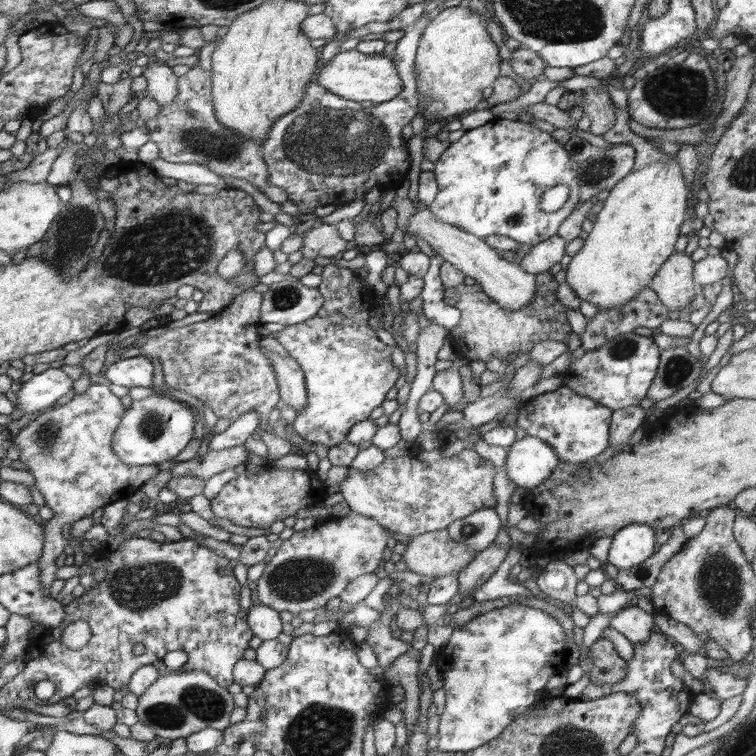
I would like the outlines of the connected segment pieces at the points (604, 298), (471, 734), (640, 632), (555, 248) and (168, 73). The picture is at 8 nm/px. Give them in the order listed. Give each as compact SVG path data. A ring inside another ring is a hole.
M668 154L666 162L650 163L628 174L608 192L583 247L564 268L566 281L579 299L592 302L598 311L632 301L674 252L688 206L688 186L676 155Z
M517 602L477 615L457 626L449 642L439 647L434 656L442 672L445 690L445 708L440 715L438 750L442 752L470 752L482 744L498 738L524 711L534 706L542 692L548 692L550 680L558 673L568 672L570 650L567 648L566 630L556 618L542 609Z
M635 602L618 611L610 619L609 627L624 634L634 648L643 644L648 639L648 635L656 630L653 615L638 607Z
M557 234L532 246L520 265L526 272L538 273L559 267L559 262L566 250L566 240Z
M147 58L143 75L147 80L144 94L150 94L160 106L164 106L178 95L178 77L172 72L172 67L155 58Z

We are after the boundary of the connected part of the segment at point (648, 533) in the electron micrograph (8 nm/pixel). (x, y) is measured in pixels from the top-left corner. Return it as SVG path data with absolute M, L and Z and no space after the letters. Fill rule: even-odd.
M630 524L612 537L607 562L618 570L632 568L648 560L656 552L655 528L646 524Z

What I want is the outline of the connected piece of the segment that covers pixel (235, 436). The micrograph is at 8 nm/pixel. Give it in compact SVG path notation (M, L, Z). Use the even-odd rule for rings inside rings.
M246 412L234 420L231 426L221 434L216 434L210 442L212 452L243 446L248 438L260 427L261 416L258 412Z

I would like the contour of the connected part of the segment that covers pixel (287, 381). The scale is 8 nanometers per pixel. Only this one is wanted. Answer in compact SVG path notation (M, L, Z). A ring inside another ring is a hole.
M262 346L262 353L273 362L275 373L281 384L282 403L294 411L302 411L308 405L305 375L300 365L292 357L284 358Z

